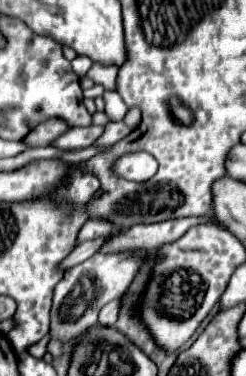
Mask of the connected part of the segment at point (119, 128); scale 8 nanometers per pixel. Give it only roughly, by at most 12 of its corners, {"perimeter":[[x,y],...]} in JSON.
{"perimeter":[[120,123],[106,125],[94,147],[110,147],[132,129]]}

